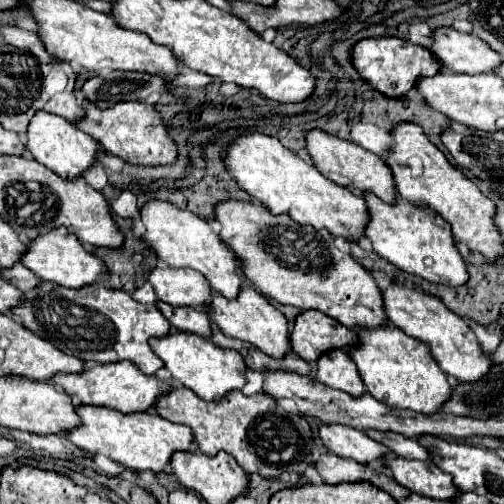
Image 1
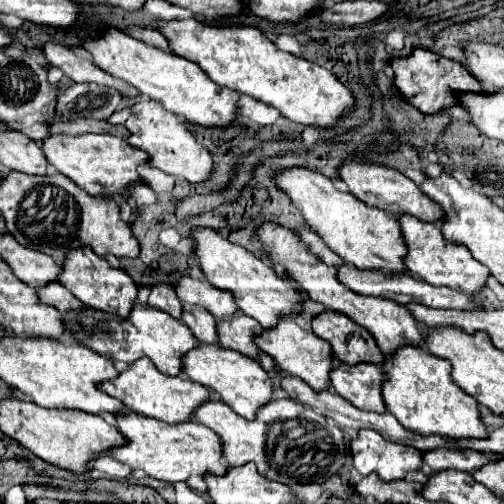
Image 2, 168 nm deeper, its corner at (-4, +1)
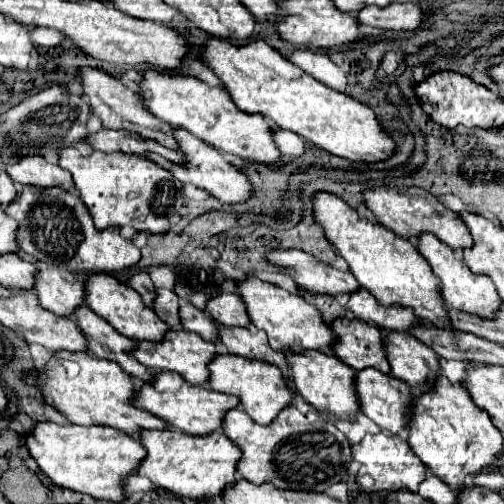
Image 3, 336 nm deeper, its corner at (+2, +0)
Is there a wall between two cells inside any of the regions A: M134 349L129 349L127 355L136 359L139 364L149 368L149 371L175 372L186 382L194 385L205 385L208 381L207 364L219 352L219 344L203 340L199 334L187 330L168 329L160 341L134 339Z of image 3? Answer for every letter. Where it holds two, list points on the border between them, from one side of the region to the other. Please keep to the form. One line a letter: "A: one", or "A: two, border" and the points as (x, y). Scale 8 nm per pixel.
A: one

